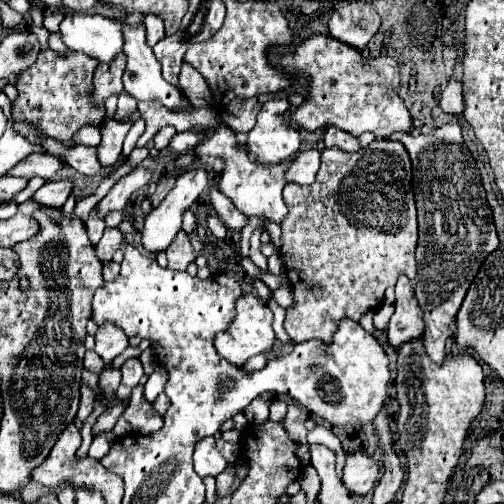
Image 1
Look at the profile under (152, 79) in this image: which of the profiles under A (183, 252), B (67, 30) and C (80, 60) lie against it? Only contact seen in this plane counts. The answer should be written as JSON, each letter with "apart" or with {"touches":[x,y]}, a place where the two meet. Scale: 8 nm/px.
{"A":"apart","B":{"touches":[123,37]},"C":"apart"}

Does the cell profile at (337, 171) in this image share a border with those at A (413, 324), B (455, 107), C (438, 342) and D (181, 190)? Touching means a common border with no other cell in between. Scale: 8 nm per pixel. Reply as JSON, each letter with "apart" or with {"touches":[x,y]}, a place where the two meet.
{"A":{"touches":[406,276]},"B":"apart","C":{"touches":[413,199]},"D":"apart"}

